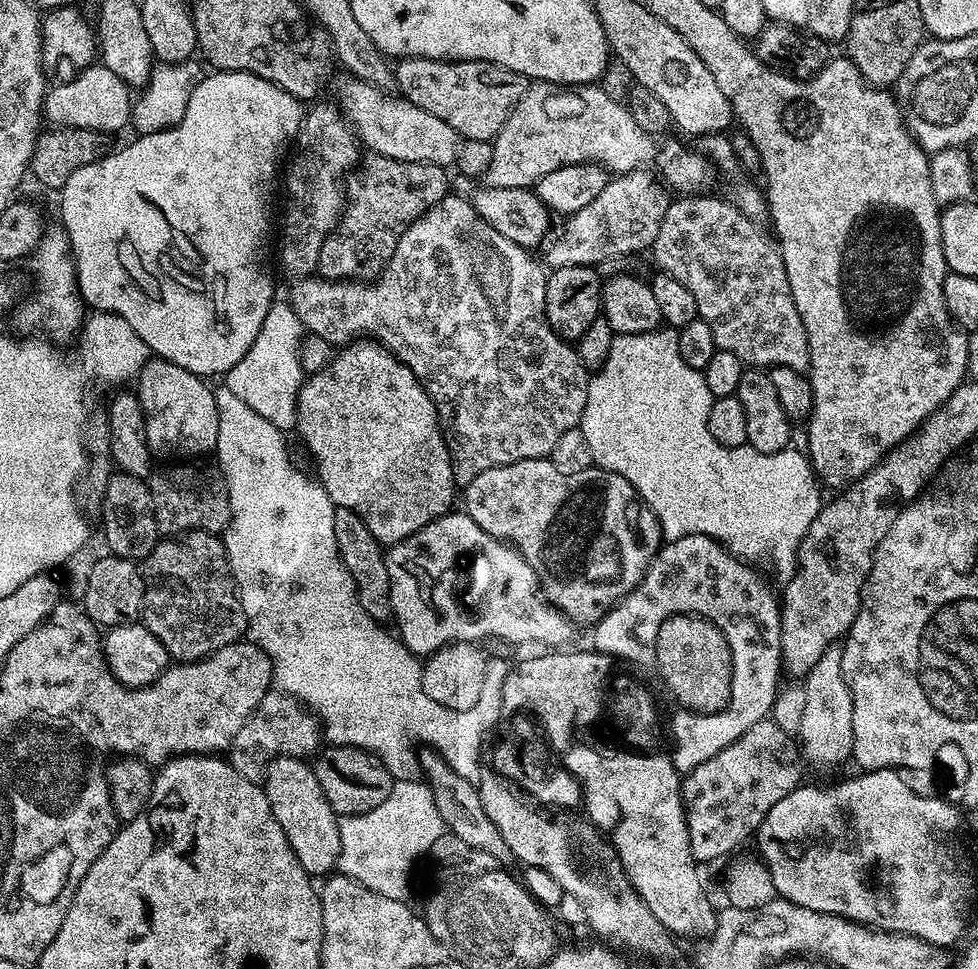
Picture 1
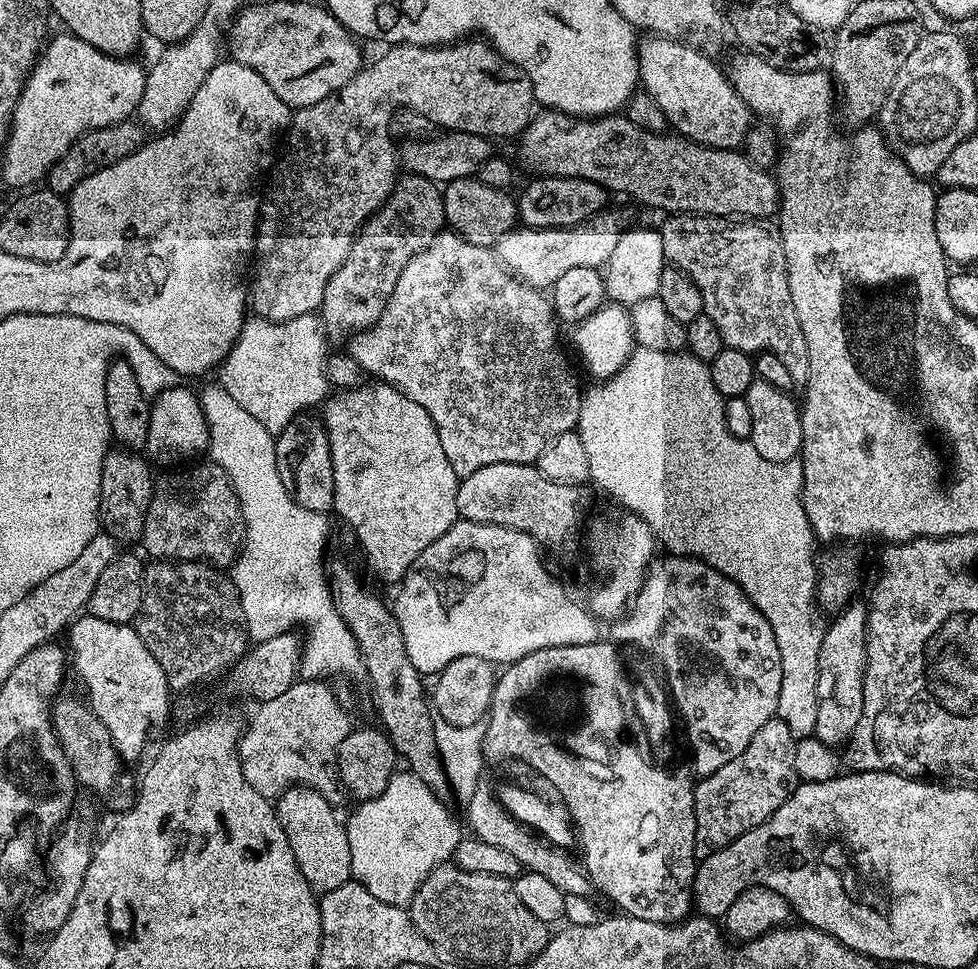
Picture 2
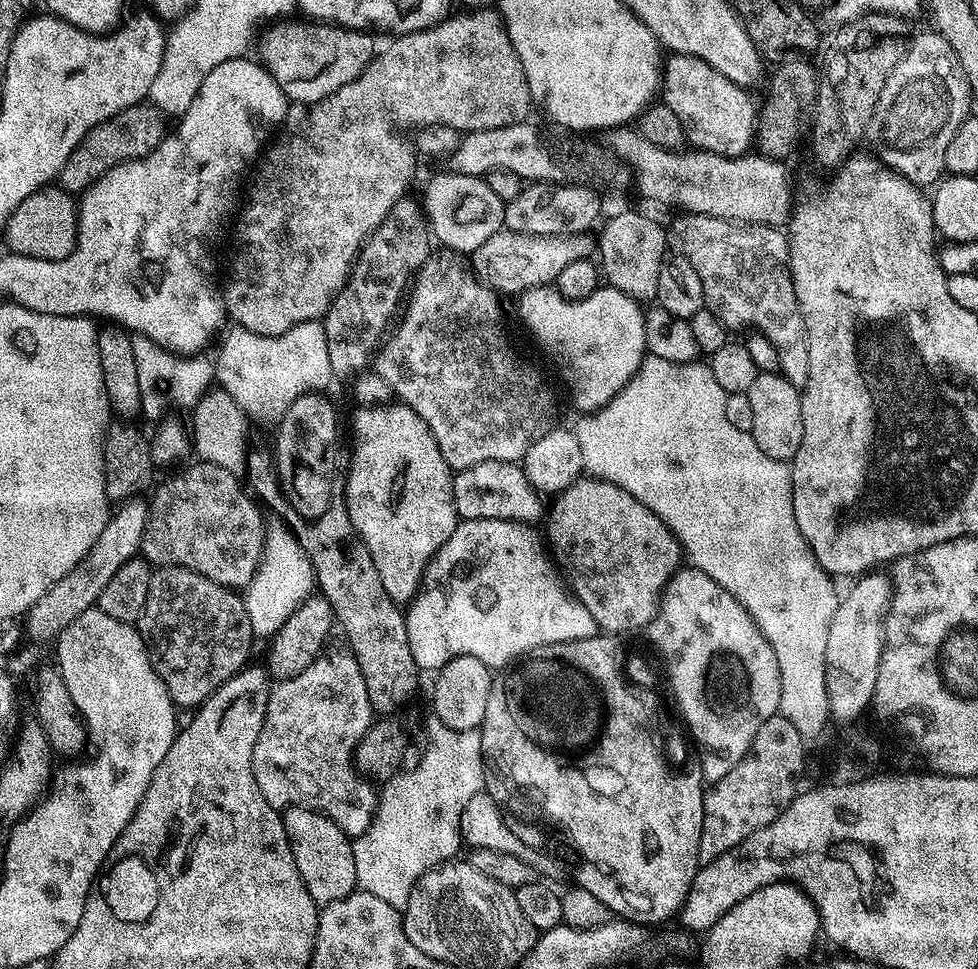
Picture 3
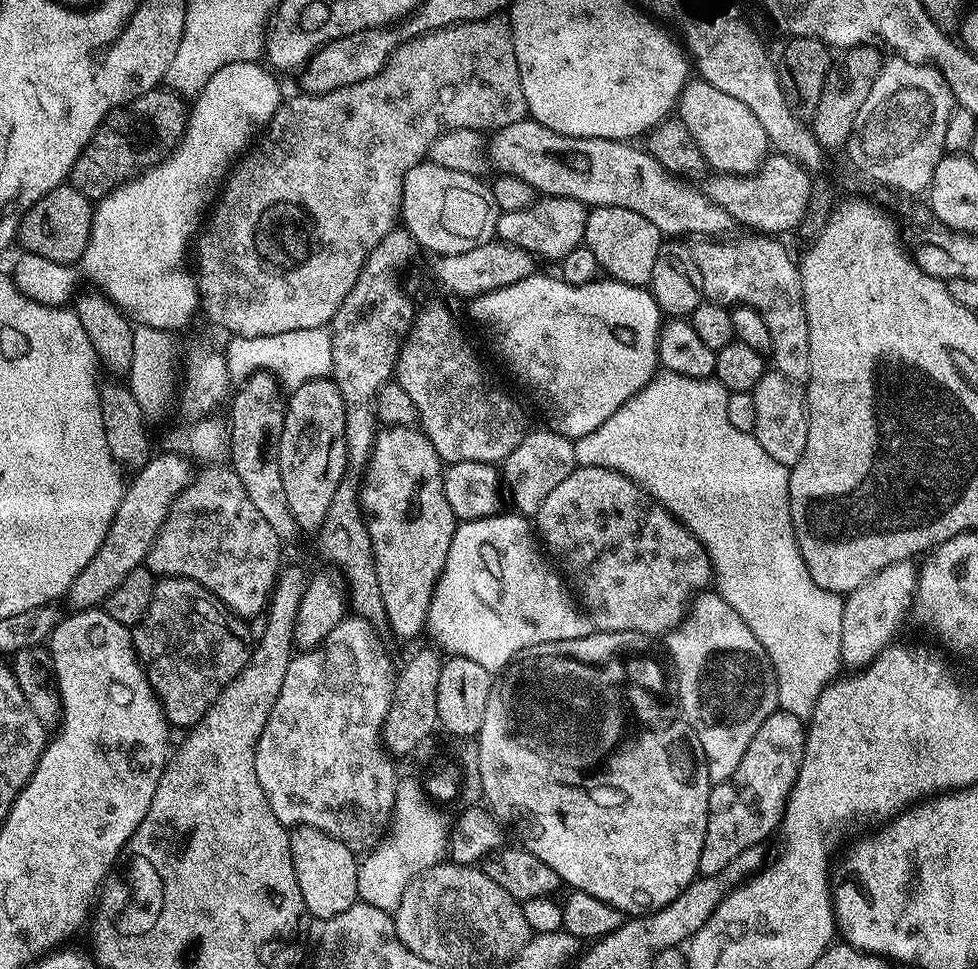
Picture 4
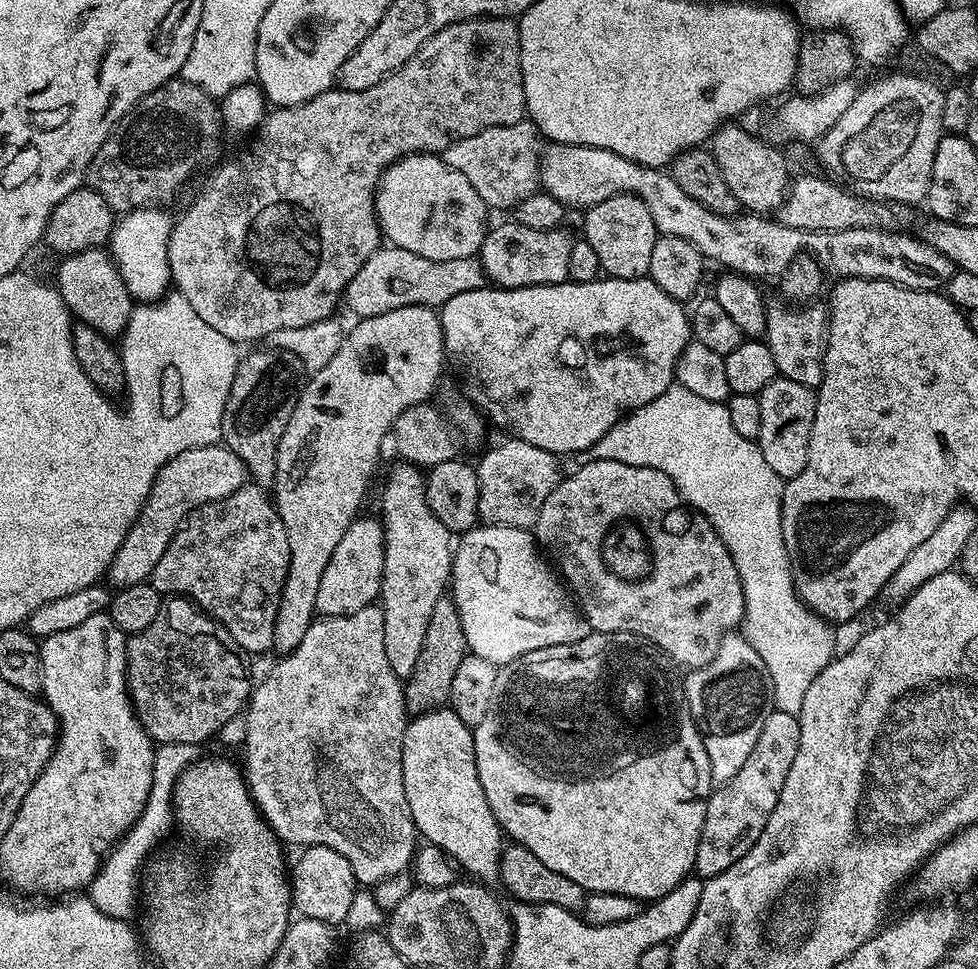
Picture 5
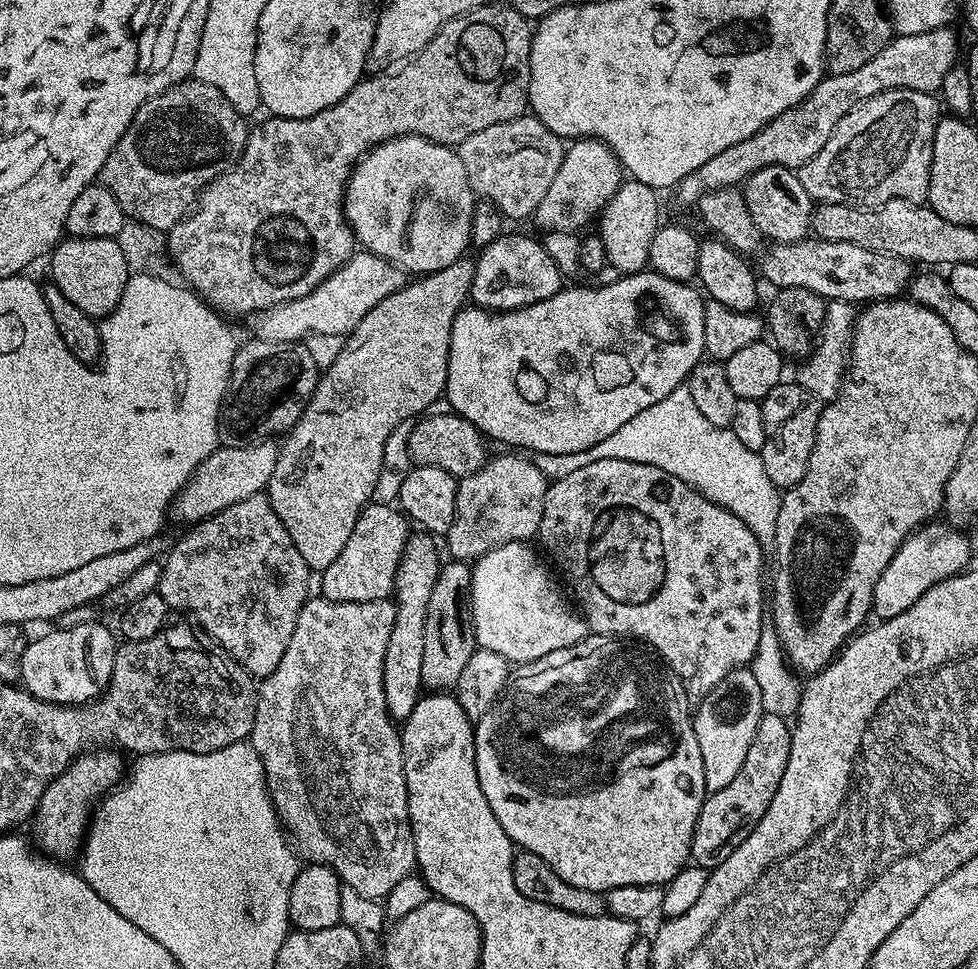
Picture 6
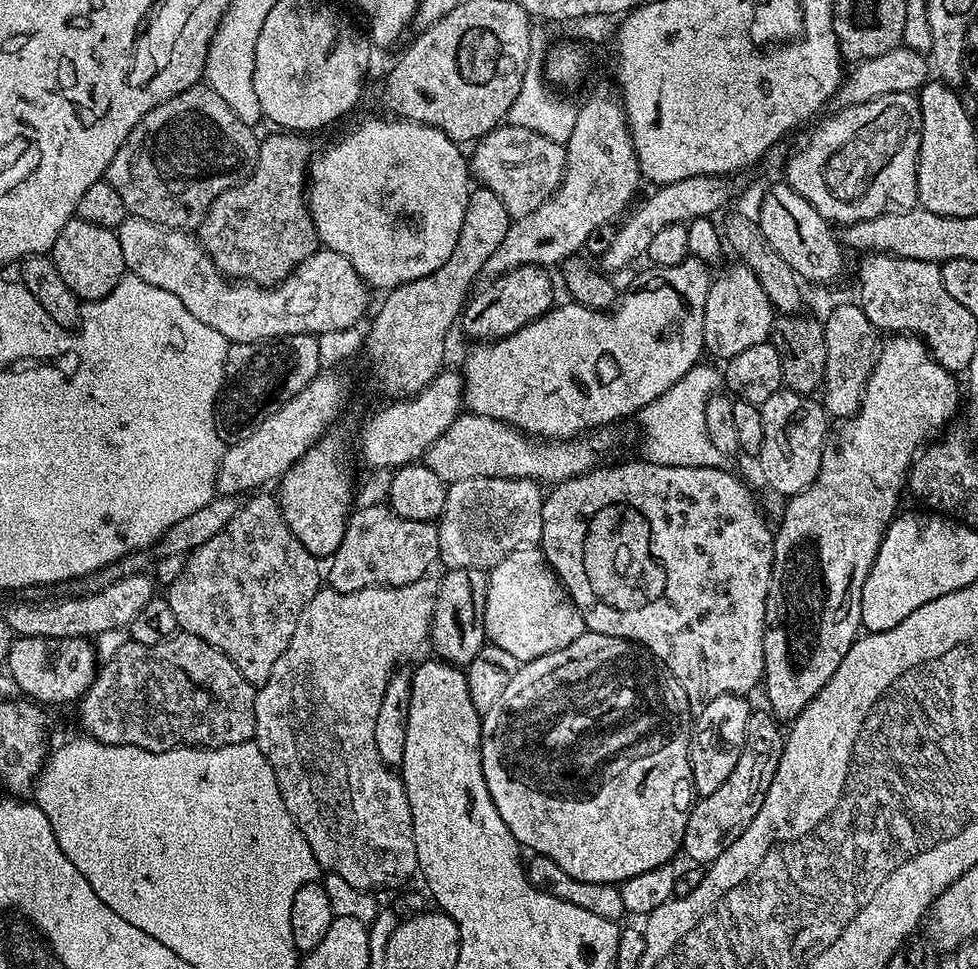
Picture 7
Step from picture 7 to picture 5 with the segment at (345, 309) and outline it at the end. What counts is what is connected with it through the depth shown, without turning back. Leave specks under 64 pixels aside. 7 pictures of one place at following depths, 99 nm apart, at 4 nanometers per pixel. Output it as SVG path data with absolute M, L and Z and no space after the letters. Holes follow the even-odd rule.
M381 246L354 274L352 281L344 290L343 303L353 312L353 317L377 316L390 310L398 310L411 304L439 306L445 304L454 294L462 294L466 290L478 290L485 287L484 268L476 256L466 258L450 258L449 260L431 260L422 254L414 254L410 250Z

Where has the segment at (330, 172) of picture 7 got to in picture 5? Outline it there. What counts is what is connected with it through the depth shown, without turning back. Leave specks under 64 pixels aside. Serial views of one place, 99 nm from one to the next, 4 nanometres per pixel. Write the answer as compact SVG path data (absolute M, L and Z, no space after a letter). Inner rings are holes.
M439 155L403 156L380 175L376 220L383 239L393 248L410 250L431 260L476 256L490 227L488 215L490 209L478 198L478 190Z

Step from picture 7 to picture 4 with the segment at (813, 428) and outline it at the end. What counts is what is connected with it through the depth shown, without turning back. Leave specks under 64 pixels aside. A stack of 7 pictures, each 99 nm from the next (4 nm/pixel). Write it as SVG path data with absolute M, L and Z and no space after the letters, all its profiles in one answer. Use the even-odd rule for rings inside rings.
M775 370L765 371L762 378L758 378L758 386L752 391L754 398L754 426L756 441L774 458L774 462L793 465L802 458L802 450L806 450L806 434L808 433L808 397L805 389L799 383L786 378L781 372Z

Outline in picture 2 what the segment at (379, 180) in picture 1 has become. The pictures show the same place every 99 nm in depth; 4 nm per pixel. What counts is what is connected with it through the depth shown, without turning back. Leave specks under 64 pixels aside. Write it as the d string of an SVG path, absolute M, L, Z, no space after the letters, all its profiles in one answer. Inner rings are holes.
M404 174L400 181L395 181L391 196L360 227L356 241L350 246L350 254L346 254L346 260L338 266L338 270L334 270L330 282L326 282L326 294L320 303L318 315L324 324L324 335L333 345L343 345L357 332L363 332L365 328L372 326L382 314L382 310L386 310L386 302L390 302L390 294L394 294L394 286L398 286L398 278L402 278L406 262L410 262L410 258L423 252L425 246L445 227L445 224L444 198L437 181L411 174Z

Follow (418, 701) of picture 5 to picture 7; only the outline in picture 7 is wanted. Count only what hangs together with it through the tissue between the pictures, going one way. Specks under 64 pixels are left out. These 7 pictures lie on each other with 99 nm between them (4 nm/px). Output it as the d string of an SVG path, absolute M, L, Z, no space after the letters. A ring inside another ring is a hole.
M449 568L443 573L444 577L439 577L438 587L436 589L436 601L434 602L434 614L432 615L432 630L430 633L430 641L432 640L432 648L439 659L457 666L467 666L470 662L474 662L474 654L478 654L478 650L482 650L486 643L484 635L484 607L486 606L486 589L488 589L488 572L485 570L474 570L473 568Z

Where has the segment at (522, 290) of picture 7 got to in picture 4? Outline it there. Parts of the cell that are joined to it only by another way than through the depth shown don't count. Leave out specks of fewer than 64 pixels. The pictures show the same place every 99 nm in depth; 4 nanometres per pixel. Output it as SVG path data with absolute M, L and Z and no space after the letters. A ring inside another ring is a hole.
M544 196L526 210L500 212L496 218L496 236L503 243L526 250L533 258L541 256L544 260L559 262L570 254L570 250L583 245L588 213L585 204L574 198Z

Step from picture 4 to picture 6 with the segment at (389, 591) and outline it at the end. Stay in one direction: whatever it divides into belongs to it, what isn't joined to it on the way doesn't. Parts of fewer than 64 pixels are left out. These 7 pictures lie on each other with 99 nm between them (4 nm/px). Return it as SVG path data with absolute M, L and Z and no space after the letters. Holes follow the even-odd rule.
M409 535L406 550L402 554L402 562L398 566L394 593L396 605L394 630L390 630L390 642L386 642L382 690L386 694L388 715L396 722L410 718L414 706L422 695L424 688L422 653L426 647L426 618L430 606L430 594L434 594L434 582L442 567L440 556L436 553L437 541L431 535L419 535Z

